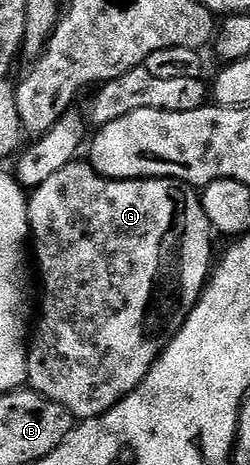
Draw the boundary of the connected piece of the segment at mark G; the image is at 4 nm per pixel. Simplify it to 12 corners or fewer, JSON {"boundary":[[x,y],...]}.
{"boundary":[[72,163],[30,194],[31,392],[100,417],[199,302],[182,181]]}

